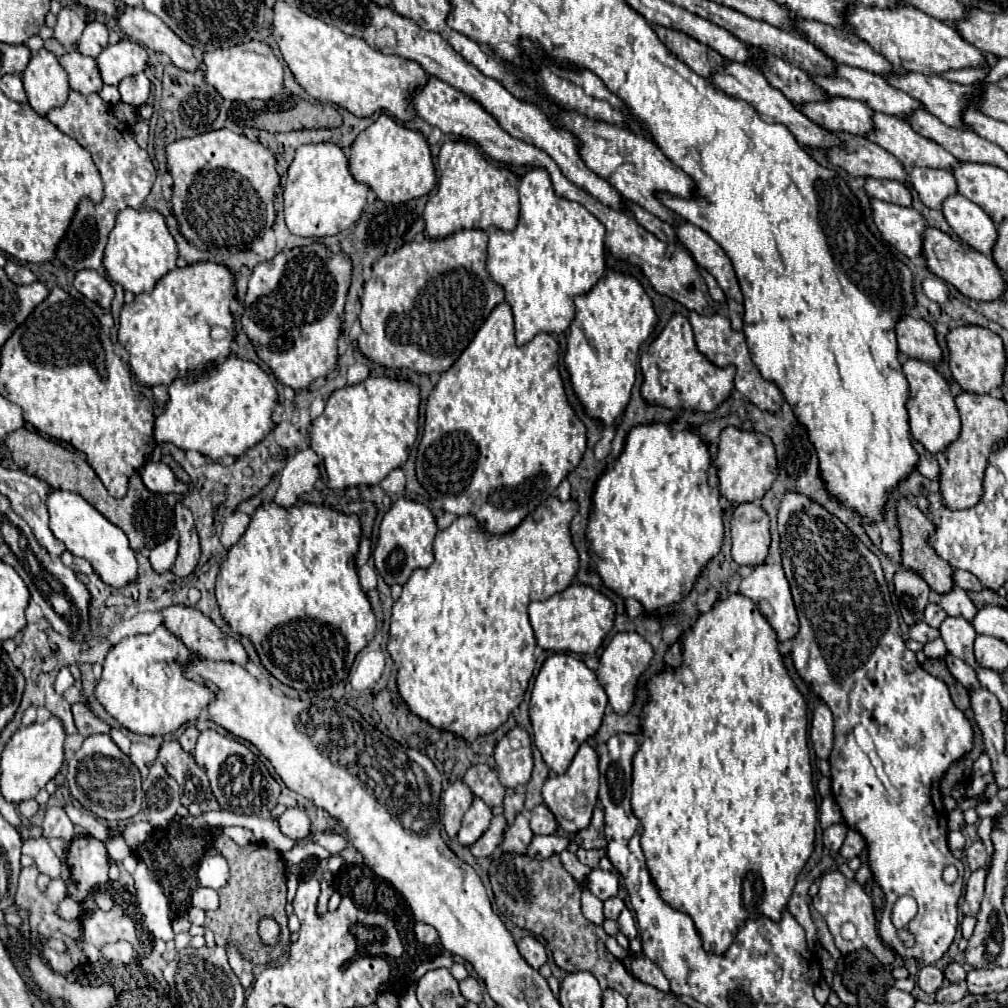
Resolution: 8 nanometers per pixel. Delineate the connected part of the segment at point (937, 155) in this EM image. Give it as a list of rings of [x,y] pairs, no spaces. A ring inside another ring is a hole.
[[[874,113],[872,115],[872,133],[868,133],[868,139],[876,145],[880,145],[882,149],[886,149],[888,153],[892,153],[904,167],[938,167],[938,169],[952,169],[958,159],[952,157],[948,151],[944,151],[938,143],[918,135],[916,131],[912,131],[912,127],[898,117],[892,115],[884,115],[884,113]]]

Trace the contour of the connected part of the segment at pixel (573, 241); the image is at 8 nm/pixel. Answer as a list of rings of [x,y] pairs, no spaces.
[[[546,169],[528,171],[520,179],[518,195],[520,195],[518,227],[510,233],[504,233],[496,227],[490,227],[486,231],[490,237],[486,269],[492,281],[504,289],[506,293],[504,301],[512,305],[516,343],[526,345],[538,333],[560,335],[568,331],[574,319],[574,297],[588,293],[600,281],[600,277],[604,277],[606,257],[604,257],[604,225],[582,205],[558,197],[552,189],[550,175]]]

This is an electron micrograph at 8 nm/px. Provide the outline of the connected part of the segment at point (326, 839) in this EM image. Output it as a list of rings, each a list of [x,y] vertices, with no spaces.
[[[316,833],[312,835],[314,843],[320,843],[324,849],[328,849],[330,853],[338,855],[342,853],[346,847],[348,847],[348,839],[342,837],[342,835],[326,835],[326,833]]]

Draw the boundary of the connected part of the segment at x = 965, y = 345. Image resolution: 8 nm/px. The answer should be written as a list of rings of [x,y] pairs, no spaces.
[[[966,325],[966,327],[952,329],[946,335],[946,345],[948,345],[950,373],[964,391],[982,395],[982,393],[990,393],[994,387],[1000,387],[1006,355],[1004,355],[1002,339],[998,335],[994,335],[984,327]]]

